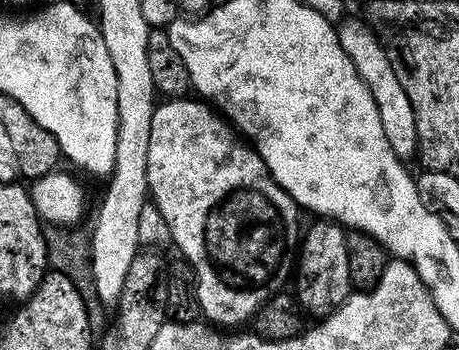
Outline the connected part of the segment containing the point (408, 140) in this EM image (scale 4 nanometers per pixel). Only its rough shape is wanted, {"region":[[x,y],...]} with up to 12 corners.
{"region":[[343,19],[345,55],[381,103],[389,147],[414,158],[413,107],[363,19]]}

